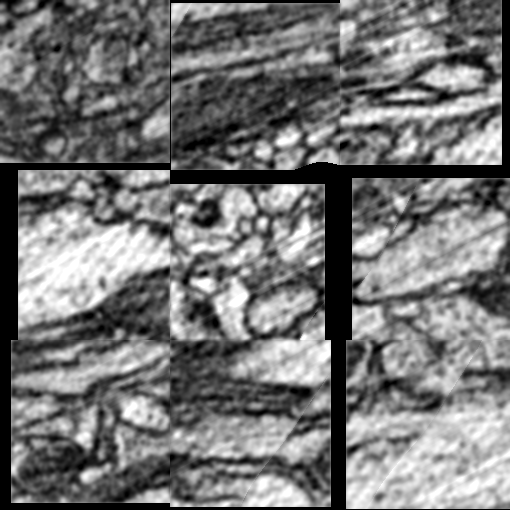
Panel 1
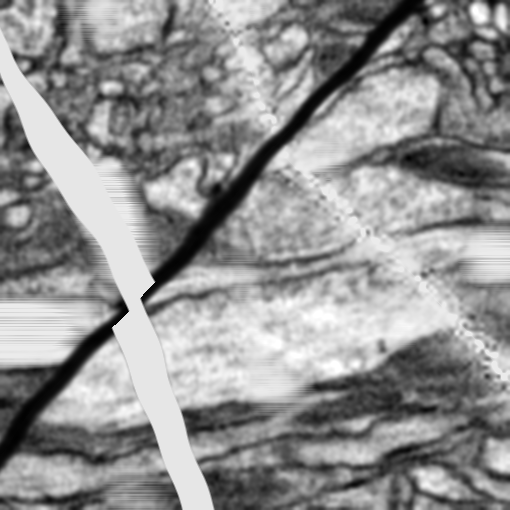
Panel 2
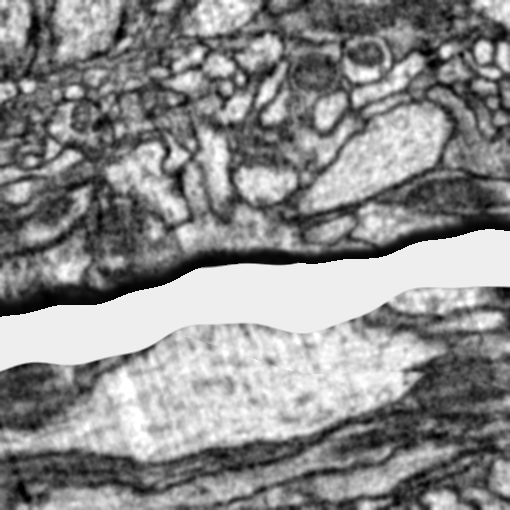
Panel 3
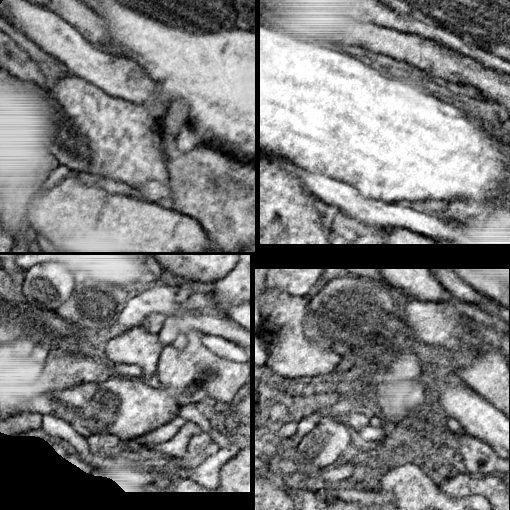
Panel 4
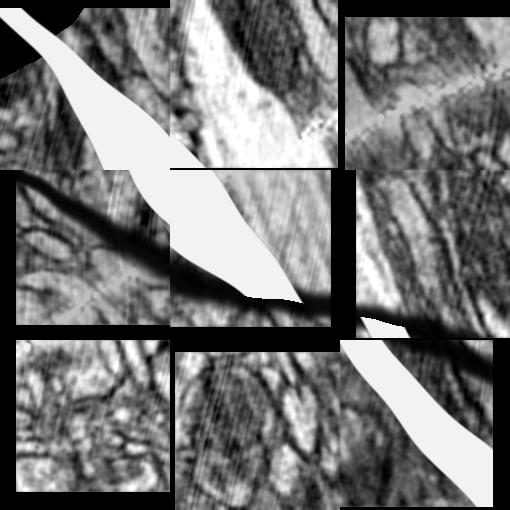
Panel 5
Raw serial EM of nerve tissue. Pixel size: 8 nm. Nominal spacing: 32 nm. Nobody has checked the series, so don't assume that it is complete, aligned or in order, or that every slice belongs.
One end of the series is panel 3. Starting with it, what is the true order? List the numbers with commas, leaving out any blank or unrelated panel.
3, 2, 1, 4, 5

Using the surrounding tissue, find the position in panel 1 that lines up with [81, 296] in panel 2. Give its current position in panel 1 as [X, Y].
[435, 56]

